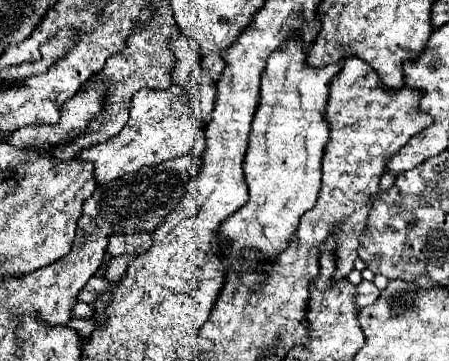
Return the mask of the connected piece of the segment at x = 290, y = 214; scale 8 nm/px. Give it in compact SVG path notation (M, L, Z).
M300 37L288 39L280 51L274 51L270 55L266 71L262 75L260 105L254 115L248 153L244 157L244 177L250 189L250 199L238 213L234 213L226 223L222 223L222 233L220 233L220 239L224 243L230 243L226 245L226 261L224 261L228 269L244 263L242 259L238 259L244 249L256 249L264 259L276 259L278 253L288 247L290 237L298 229L300 217L312 205L316 205L318 191L320 191L320 161L330 137L330 129L326 121L328 89L330 89L332 77L342 71L344 61L322 67L322 69L314 69L306 65L308 51L302 47L304 45Z

